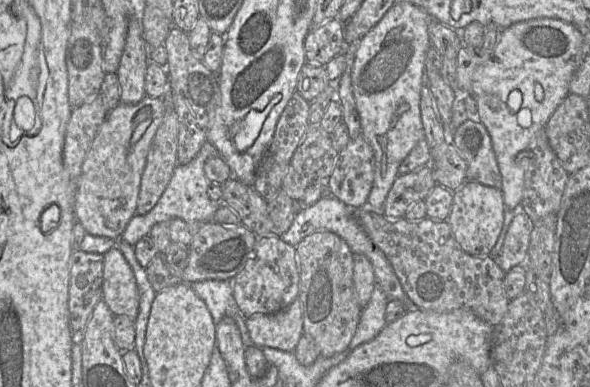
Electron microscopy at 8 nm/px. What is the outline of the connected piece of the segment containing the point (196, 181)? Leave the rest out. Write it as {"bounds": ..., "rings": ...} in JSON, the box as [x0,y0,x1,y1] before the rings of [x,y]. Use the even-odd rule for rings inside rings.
{"bounds":[121,142,222,246],"rings":[[[206,142],[195,158],[186,165],[177,165],[171,180],[158,200],[157,204],[144,215],[135,215],[124,230],[121,240],[134,246],[142,237],[149,235],[151,228],[161,222],[169,222],[174,218],[180,218],[187,224],[202,223],[213,220],[214,214],[222,202],[212,201],[207,193],[210,182],[204,172],[205,162],[219,156],[215,146]]]}

